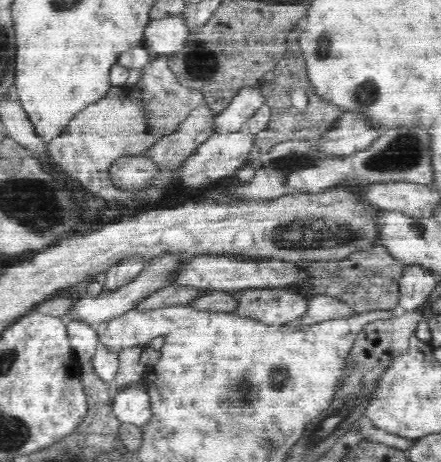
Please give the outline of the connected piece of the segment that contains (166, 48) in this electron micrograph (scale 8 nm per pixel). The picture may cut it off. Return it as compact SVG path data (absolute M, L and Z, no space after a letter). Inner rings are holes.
M181 16L150 19L143 29L142 45L158 56L170 56L181 51L191 35Z

